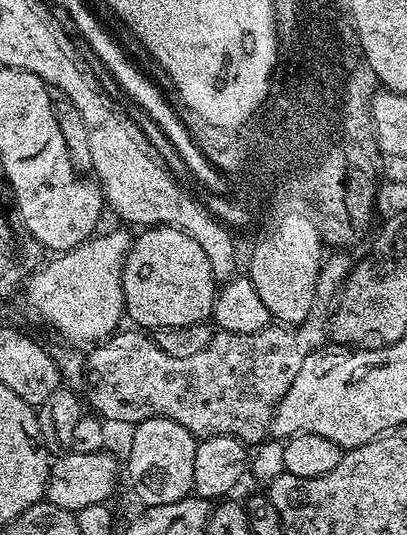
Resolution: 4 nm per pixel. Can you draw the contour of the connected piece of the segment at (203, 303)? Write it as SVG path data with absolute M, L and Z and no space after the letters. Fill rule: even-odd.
M151 226L139 234L122 265L125 317L146 332L207 321L214 312L216 279L200 244L171 226Z

